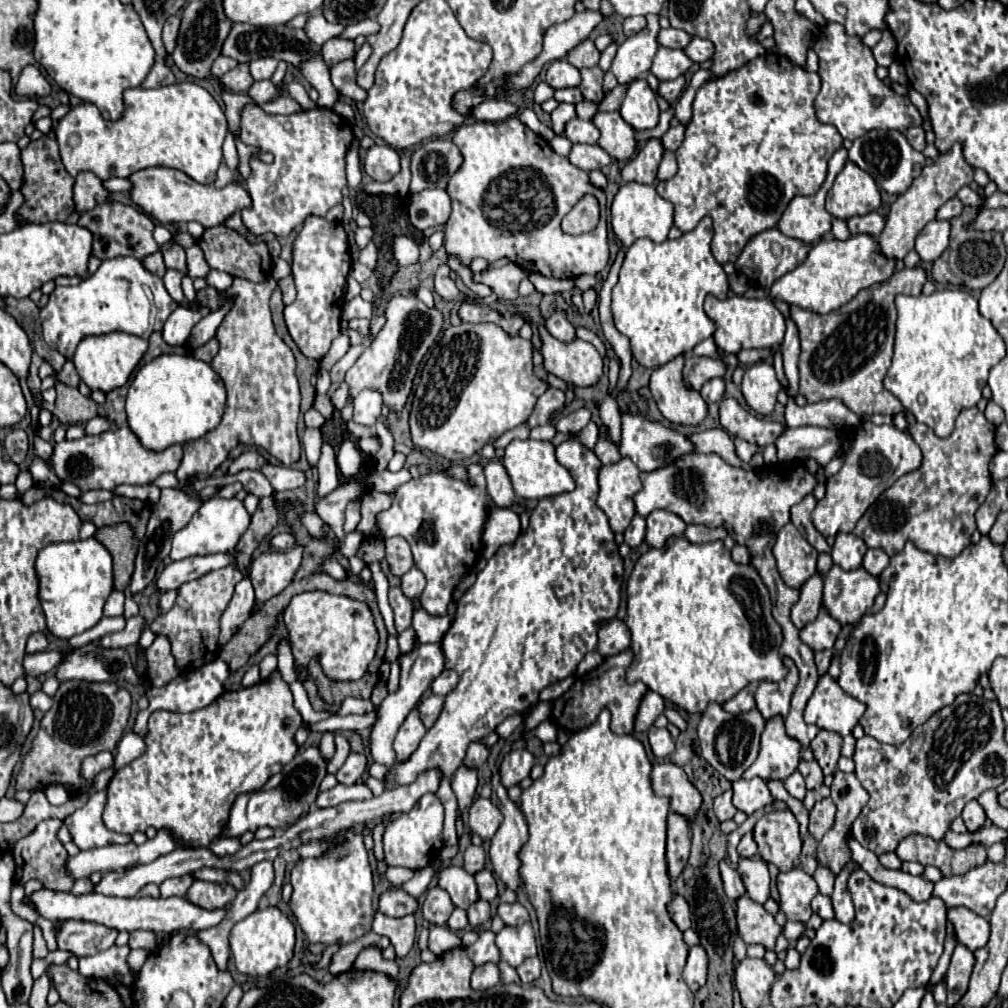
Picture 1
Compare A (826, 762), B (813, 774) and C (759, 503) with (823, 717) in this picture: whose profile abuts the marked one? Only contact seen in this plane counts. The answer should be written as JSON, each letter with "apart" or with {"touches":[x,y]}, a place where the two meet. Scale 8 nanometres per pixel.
{"A":{"touches":[831,731]},"B":"apart","C":{"touches":[805,706]}}

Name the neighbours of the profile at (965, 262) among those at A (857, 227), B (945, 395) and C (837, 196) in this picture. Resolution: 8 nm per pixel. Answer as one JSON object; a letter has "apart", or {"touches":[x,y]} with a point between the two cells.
{"A":"apart","B":{"touches":[967,289]},"C":"apart"}

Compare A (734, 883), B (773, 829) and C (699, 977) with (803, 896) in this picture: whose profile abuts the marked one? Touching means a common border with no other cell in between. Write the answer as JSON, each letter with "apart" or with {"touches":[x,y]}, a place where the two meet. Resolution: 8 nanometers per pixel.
{"A":"apart","B":{"touches":[789,870]},"C":"apart"}

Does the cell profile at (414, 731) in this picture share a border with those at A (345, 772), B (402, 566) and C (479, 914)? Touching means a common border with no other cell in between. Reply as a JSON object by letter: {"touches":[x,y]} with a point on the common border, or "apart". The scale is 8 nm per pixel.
{"A":"apart","B":"apart","C":"apart"}

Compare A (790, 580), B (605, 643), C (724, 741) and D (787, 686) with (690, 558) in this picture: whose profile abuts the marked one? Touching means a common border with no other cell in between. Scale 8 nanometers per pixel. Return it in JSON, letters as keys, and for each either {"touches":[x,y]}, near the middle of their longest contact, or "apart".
{"A":"apart","B":{"touches":[628,630]},"C":{"touches":[708,703]},"D":{"touches":[780,679]}}

